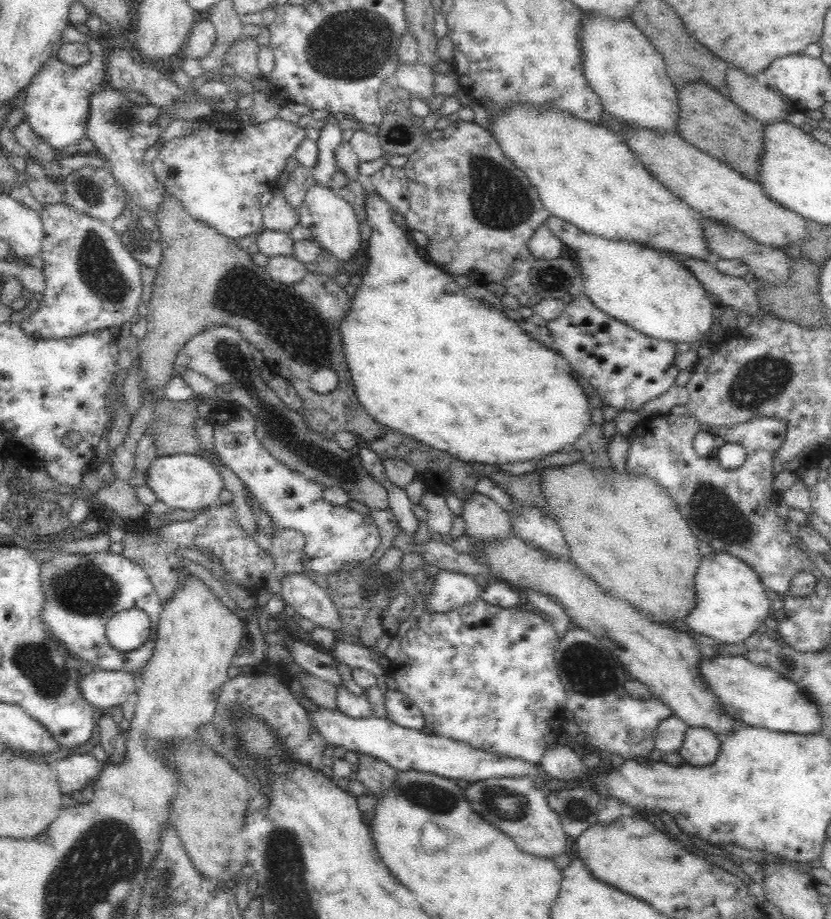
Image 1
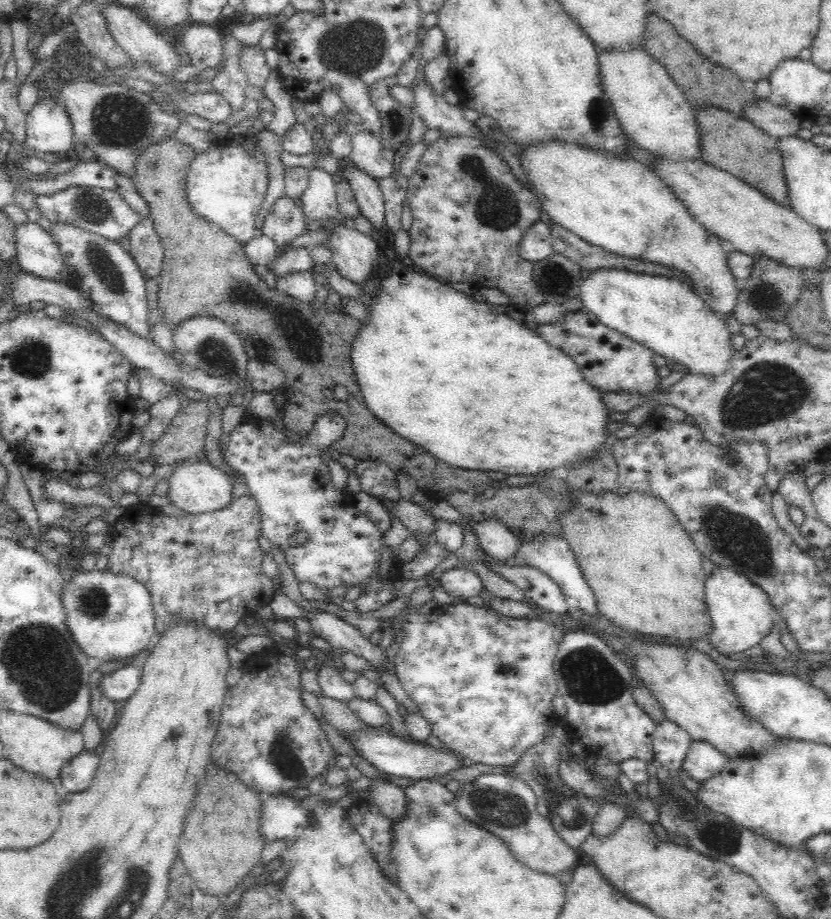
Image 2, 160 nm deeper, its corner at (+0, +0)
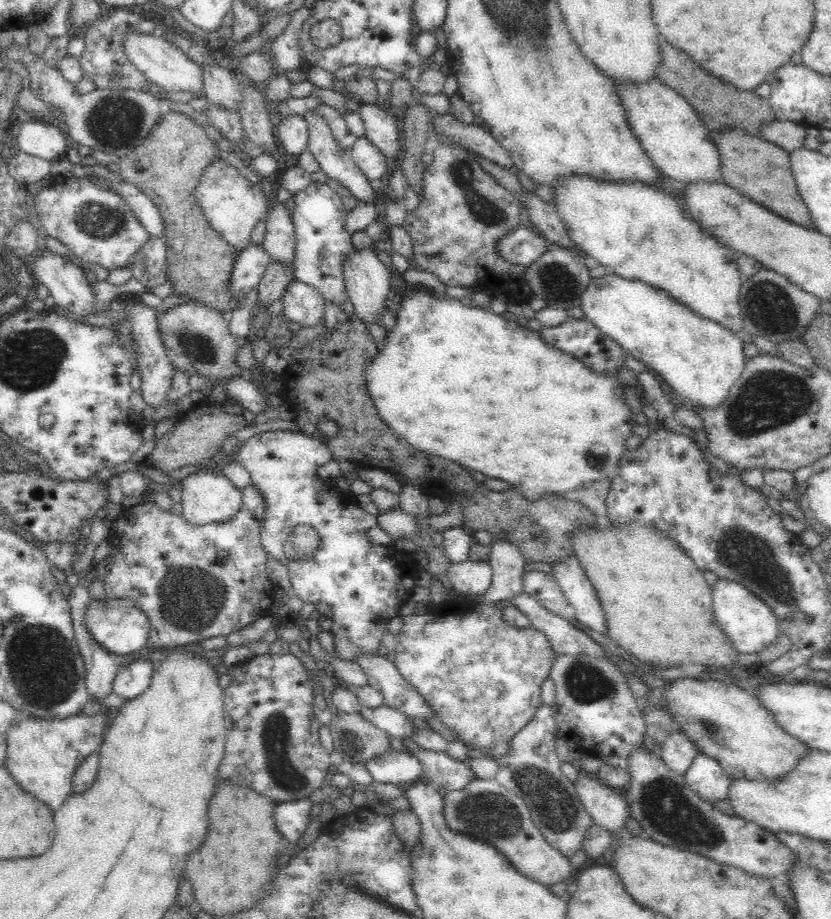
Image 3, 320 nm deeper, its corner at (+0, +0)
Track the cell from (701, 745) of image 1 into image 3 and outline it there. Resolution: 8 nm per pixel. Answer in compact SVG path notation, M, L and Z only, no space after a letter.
M698 753L686 772L687 786L704 801L712 804L730 796L731 779L722 771L716 759Z

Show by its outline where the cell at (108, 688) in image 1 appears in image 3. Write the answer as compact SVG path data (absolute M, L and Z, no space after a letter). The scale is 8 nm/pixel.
M138 659L121 666L113 682L113 691L126 701L140 696L149 686L156 672L150 660Z

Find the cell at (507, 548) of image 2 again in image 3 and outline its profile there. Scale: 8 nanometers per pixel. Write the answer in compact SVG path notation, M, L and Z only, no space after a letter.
M494 540L489 563L493 570L492 582L483 595L478 595L478 602L495 603L524 593L522 575L527 562L516 544Z

